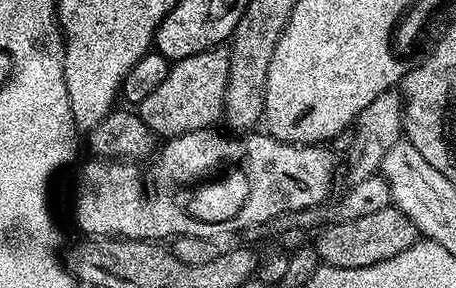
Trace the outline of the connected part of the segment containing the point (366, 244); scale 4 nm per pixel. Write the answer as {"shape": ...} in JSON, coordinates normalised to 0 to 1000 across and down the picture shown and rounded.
{"shape":[[[864,715],[827,729],[822,743],[800,743],[796,757],[776,757],[768,771],[721,774],[717,788],[719,795],[689,837],[689,858],[695,906],[702,917],[719,917],[732,938],[820,924],[829,910],[846,910],[877,882],[882,868],[897,861],[901,847],[914,844],[917,833],[908,771],[899,771],[899,757],[890,757],[890,743],[882,743],[882,729],[873,729]]]}

